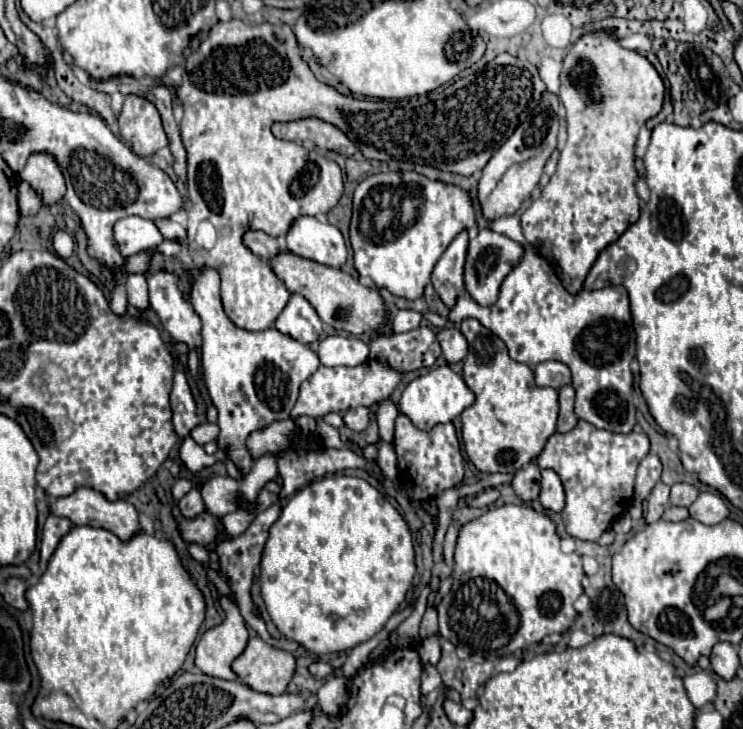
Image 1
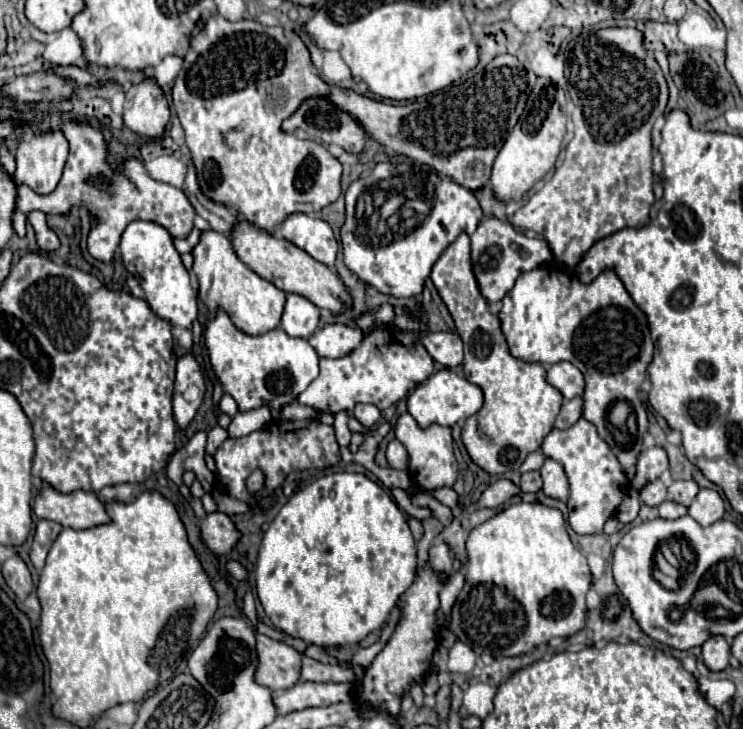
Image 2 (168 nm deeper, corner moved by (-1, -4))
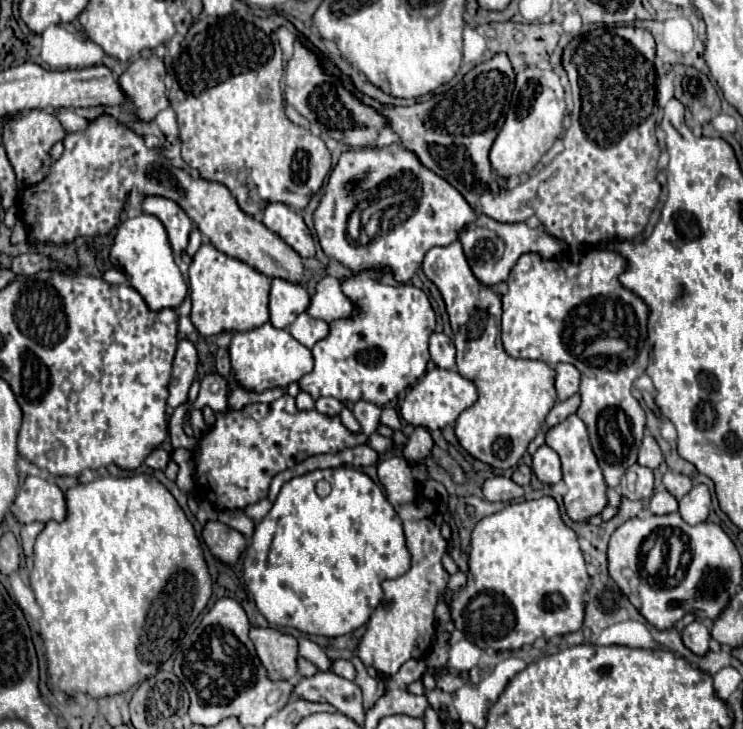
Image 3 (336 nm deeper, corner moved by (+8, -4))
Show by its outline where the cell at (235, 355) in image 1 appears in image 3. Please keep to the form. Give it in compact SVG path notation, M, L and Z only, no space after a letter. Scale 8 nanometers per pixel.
M270 322L250 332L228 332L230 336L230 364L234 374L234 384L244 390L264 392L274 388L286 388L298 382L304 374L312 370L312 354L306 346L292 338L288 330L278 330Z

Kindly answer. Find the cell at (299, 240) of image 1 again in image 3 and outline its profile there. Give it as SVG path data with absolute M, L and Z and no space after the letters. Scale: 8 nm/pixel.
M274 202L264 208L264 226L278 234L288 246L292 246L302 258L316 256L316 246L302 216L292 212L286 204Z

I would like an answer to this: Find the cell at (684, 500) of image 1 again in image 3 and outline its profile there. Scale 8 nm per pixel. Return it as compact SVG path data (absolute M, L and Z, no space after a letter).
M666 472L664 474L664 486L666 486L666 490L676 498L676 500L680 500L690 488L692 488L692 480L688 478L688 476L684 476L684 474L676 474L676 472Z

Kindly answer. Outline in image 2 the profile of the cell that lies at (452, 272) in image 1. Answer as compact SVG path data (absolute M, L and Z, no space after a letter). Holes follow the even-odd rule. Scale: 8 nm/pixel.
M459 234L457 240L451 242L439 256L439 260L433 264L431 280L447 304L457 332L465 344L463 368L467 372L467 380L477 384L485 394L481 412L471 416L463 428L463 444L471 460L489 474L517 470L527 454L535 452L551 432L563 396L545 380L547 372L539 362L525 362L509 352L507 340L501 332L501 320L479 292L477 280L473 276L467 234ZM483 412L489 412L487 422L479 422Z

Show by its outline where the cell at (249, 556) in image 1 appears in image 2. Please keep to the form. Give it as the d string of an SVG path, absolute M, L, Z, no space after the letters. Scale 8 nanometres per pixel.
M302 656L301 681L311 682L353 682L353 670L347 666L321 664L309 656Z

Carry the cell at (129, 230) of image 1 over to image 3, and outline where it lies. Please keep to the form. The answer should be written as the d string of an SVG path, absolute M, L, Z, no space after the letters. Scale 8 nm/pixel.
M150 214L128 218L118 226L109 260L114 267L124 270L124 274L130 276L128 280L132 288L136 288L142 294L144 302L154 312L164 308L178 308L188 294L188 286L182 278L182 272L174 262L174 254L172 254L166 230L162 222Z

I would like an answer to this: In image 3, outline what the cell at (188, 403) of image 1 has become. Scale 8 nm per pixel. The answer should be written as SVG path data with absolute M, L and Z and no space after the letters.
M180 340L174 356L174 364L172 364L172 380L168 386L170 390L168 406L178 408L188 400L188 390L196 378L196 368L198 368L198 356L196 356L194 344L190 340Z

